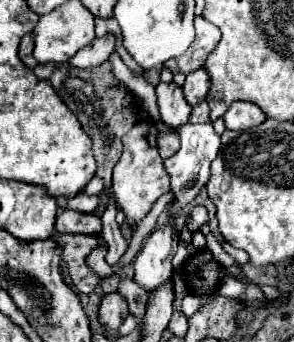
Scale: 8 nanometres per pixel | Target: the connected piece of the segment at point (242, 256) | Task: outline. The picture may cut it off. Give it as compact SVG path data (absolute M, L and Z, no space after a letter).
M222 240L220 244L225 250L225 252L233 256L240 266L243 266L246 263L248 263L249 256L245 251L234 248L232 245L228 244L228 242L226 242L225 240Z

